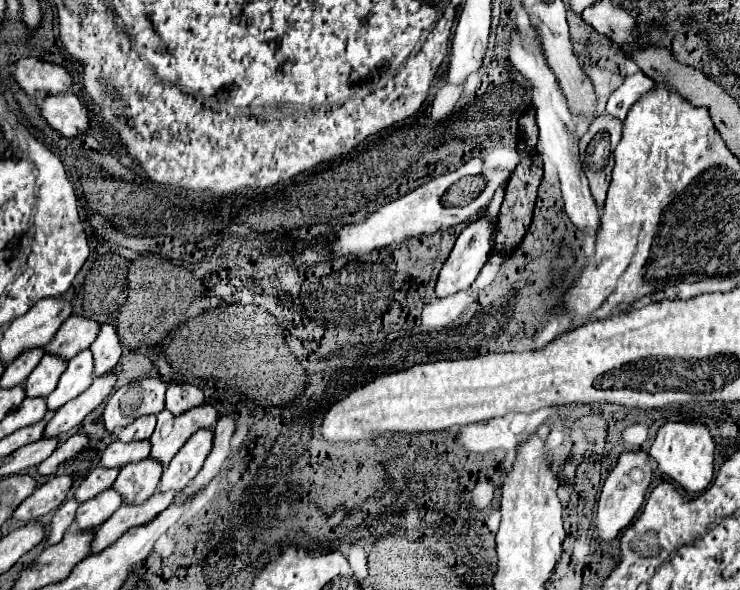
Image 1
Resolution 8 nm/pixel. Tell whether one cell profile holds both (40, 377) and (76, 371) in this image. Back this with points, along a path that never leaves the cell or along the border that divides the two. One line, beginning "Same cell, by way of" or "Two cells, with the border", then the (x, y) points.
Two cells, with the border (46, 398), (58, 386), (58, 381), (60, 380), (62, 373), (64, 373), (67, 367), (66, 361)

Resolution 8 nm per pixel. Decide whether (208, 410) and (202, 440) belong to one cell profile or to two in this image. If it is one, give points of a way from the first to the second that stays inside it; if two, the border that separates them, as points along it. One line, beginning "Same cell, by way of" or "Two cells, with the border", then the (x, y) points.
Two cells, with the border (165, 466), (171, 463), (172, 457), (178, 453), (184, 446), (184, 443), (187, 443), (188, 439), (196, 431), (206, 427), (213, 428)

